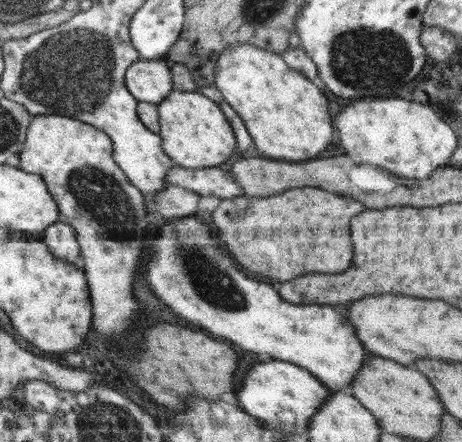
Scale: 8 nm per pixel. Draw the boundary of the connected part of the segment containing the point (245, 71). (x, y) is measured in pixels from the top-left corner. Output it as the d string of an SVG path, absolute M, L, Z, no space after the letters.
M236 42L220 54L213 70L217 90L243 118L253 144L265 158L301 162L329 146L333 128L325 94L304 74L289 68L282 55Z

